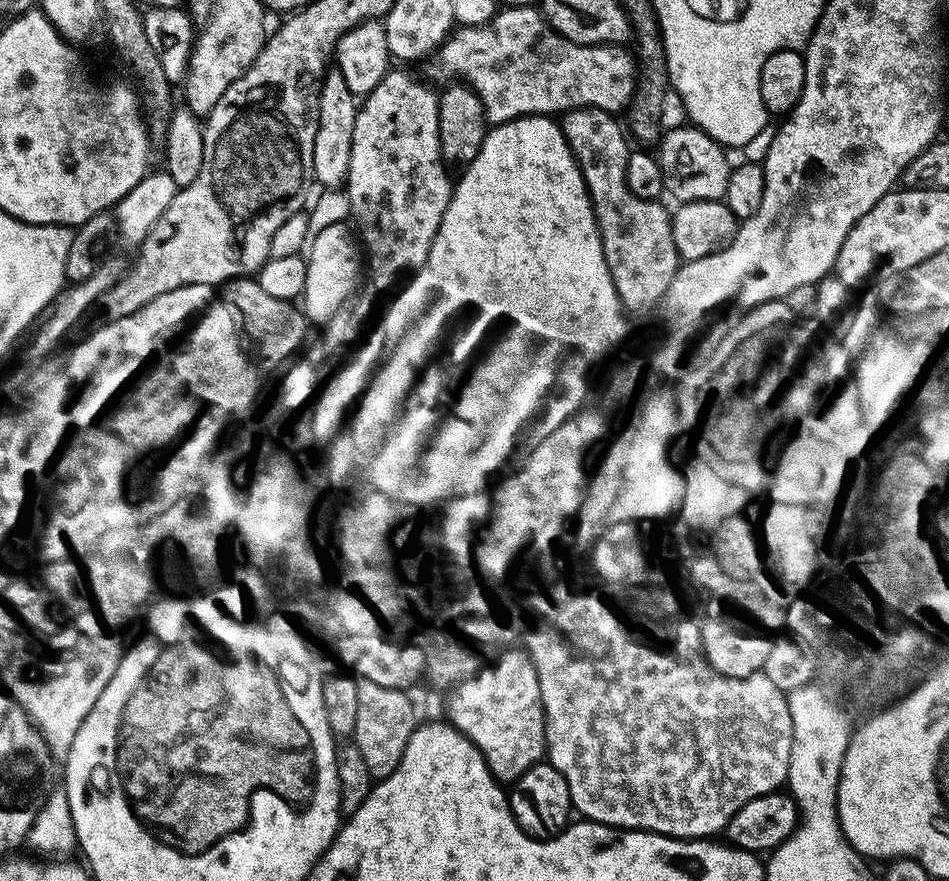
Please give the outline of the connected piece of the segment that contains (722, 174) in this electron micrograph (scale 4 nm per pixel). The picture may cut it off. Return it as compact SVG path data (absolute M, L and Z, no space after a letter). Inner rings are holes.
M695 126L672 128L663 133L658 141L658 159L664 172L664 191L676 202L691 200L723 201L730 163L724 155L725 149L714 138Z

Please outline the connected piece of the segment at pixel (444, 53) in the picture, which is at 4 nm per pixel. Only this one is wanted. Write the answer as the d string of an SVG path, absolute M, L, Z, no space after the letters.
M536 6L505 7L487 24L457 27L436 49L430 62L433 74L441 76L444 82L466 82L474 89L484 107L484 116L492 126L516 120L519 116L563 114L572 108L601 108L616 114L619 108L620 111L627 109L638 79L637 61L627 47L570 42L546 23Z

